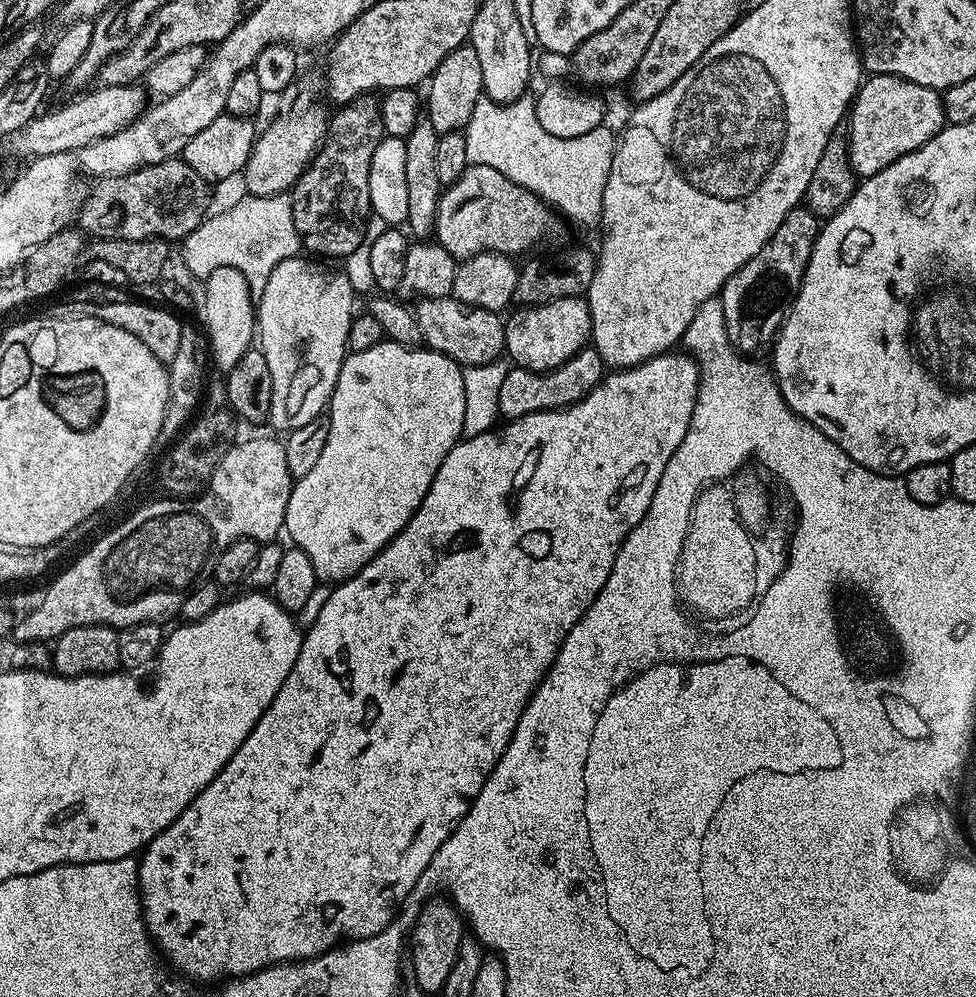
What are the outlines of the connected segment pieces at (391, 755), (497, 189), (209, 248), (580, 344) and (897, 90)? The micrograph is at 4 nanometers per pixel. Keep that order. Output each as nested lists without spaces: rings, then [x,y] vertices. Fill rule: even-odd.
[[[673,350],[665,352],[663,356],[650,358],[633,368],[609,371],[597,388],[590,390],[582,399],[570,406],[555,408],[549,412],[526,414],[517,420],[510,420],[499,426],[494,426],[488,432],[461,439],[460,443],[452,447],[450,454],[446,454],[446,458],[436,475],[436,481],[430,486],[426,498],[422,498],[422,506],[418,506],[415,514],[408,519],[408,525],[366,567],[360,568],[358,574],[354,574],[349,580],[344,580],[333,587],[330,598],[326,601],[326,606],[322,607],[318,618],[314,619],[313,624],[308,626],[303,633],[298,658],[294,662],[294,670],[290,670],[290,674],[286,678],[286,682],[282,682],[274,702],[262,714],[262,718],[258,718],[258,722],[246,738],[246,742],[242,742],[238,746],[234,758],[230,758],[230,762],[226,762],[226,766],[217,774],[214,782],[210,782],[210,786],[206,786],[206,790],[202,790],[202,794],[198,794],[198,798],[194,798],[194,802],[190,802],[190,806],[186,810],[182,810],[178,819],[166,830],[162,830],[162,834],[158,834],[148,843],[147,848],[143,849],[138,860],[140,869],[139,903],[142,905],[144,925],[148,927],[148,934],[152,938],[153,945],[159,949],[163,959],[169,965],[172,963],[178,971],[185,972],[185,974],[180,974],[187,977],[189,981],[216,980],[220,975],[228,976],[224,978],[249,976],[262,971],[263,968],[271,968],[273,964],[310,960],[313,956],[321,956],[323,952],[329,952],[332,948],[350,940],[365,940],[378,934],[397,919],[398,906],[403,905],[411,897],[418,878],[422,878],[426,866],[430,866],[432,859],[438,855],[440,844],[446,842],[454,829],[459,826],[460,819],[468,812],[469,804],[475,800],[476,795],[482,790],[486,778],[502,758],[502,754],[518,726],[518,718],[522,718],[522,714],[528,711],[528,700],[541,680],[544,679],[544,675],[548,673],[548,668],[554,662],[566,634],[570,634],[570,630],[582,618],[582,614],[586,614],[586,610],[592,605],[594,598],[598,598],[602,586],[606,586],[606,578],[610,578],[610,570],[614,566],[617,554],[620,553],[622,542],[630,534],[630,530],[634,530],[634,526],[638,526],[642,522],[642,518],[650,506],[650,498],[654,498],[654,494],[658,490],[658,481],[662,478],[662,470],[666,470],[666,462],[670,462],[674,450],[678,450],[682,438],[686,438],[686,430],[690,426],[690,418],[694,414],[696,395],[699,389],[700,369],[697,368],[695,360],[683,351]]]
[[[469,164],[462,178],[458,178],[458,182],[447,185],[441,191],[434,240],[435,243],[445,248],[457,262],[469,260],[471,256],[477,256],[483,252],[500,252],[504,256],[520,258],[528,254],[523,254],[523,252],[530,251],[535,244],[542,243],[551,234],[552,215],[554,215],[553,209],[548,204],[530,190],[506,178],[506,174],[498,174],[498,170],[490,166]]]
[[[241,195],[237,204],[225,212],[209,215],[182,241],[184,264],[192,276],[205,278],[216,268],[230,266],[238,270],[252,287],[253,293],[263,292],[270,278],[270,270],[286,258],[301,251],[300,235],[294,230],[292,197]]]
[[[584,296],[558,298],[554,302],[520,306],[515,310],[517,312],[507,313],[504,322],[504,352],[515,367],[528,368],[532,372],[553,372],[558,366],[574,358],[574,354],[578,354],[589,343],[592,334],[592,319],[588,301]]]
[[[872,74],[856,92],[846,128],[847,124],[848,161],[857,177],[871,178],[893,167],[906,154],[919,152],[923,144],[933,143],[943,133],[944,101],[941,93],[930,86],[918,86],[918,82],[897,76]]]

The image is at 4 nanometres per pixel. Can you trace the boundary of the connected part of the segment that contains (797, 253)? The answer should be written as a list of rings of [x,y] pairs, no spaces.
[[[807,206],[790,210],[766,246],[762,246],[750,262],[746,262],[724,283],[718,303],[720,310],[726,314],[726,334],[737,352],[767,353],[771,349],[788,311],[792,309],[802,278],[808,275],[806,266],[810,262],[810,254],[815,252],[817,231],[818,217]]]

